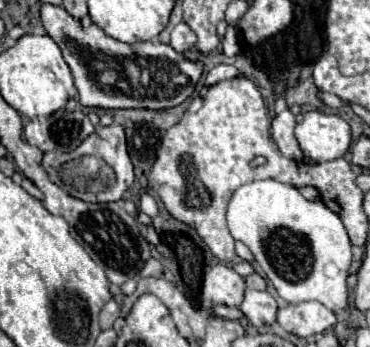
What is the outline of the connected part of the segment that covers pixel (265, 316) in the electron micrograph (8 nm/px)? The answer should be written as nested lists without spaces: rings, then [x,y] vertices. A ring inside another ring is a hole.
[[[246,288],[244,292],[244,300],[238,306],[242,310],[242,314],[248,318],[250,324],[254,324],[256,328],[260,326],[270,326],[276,322],[276,310],[278,304],[276,300],[270,296],[270,292],[260,292],[260,290],[250,290]]]

